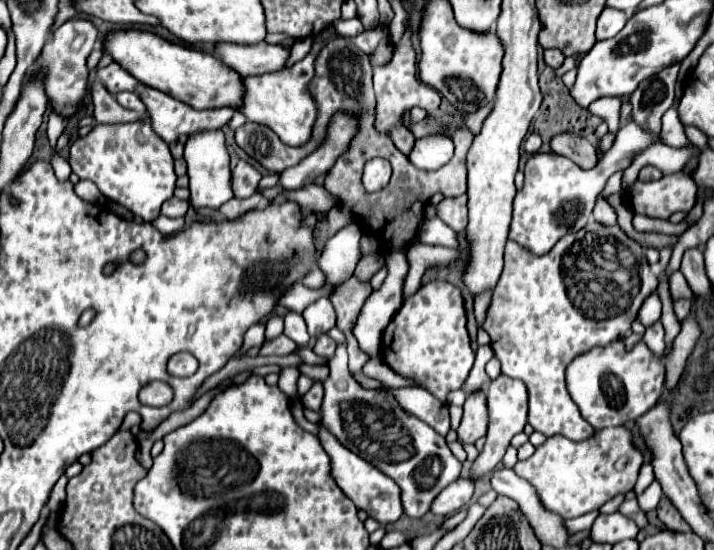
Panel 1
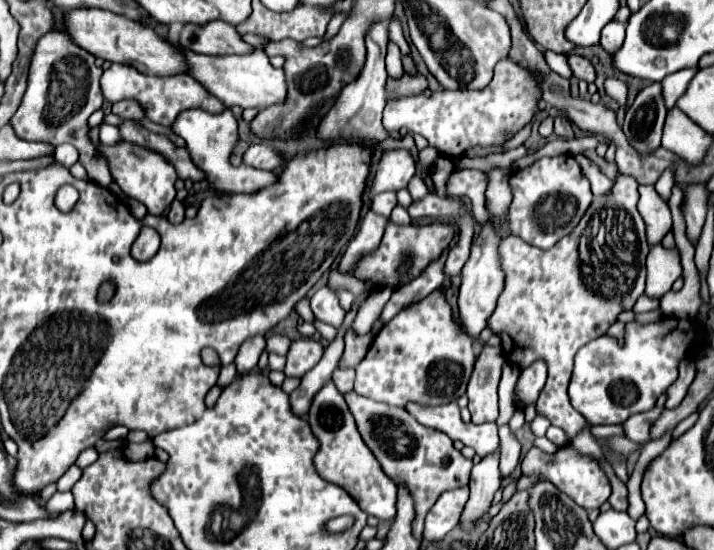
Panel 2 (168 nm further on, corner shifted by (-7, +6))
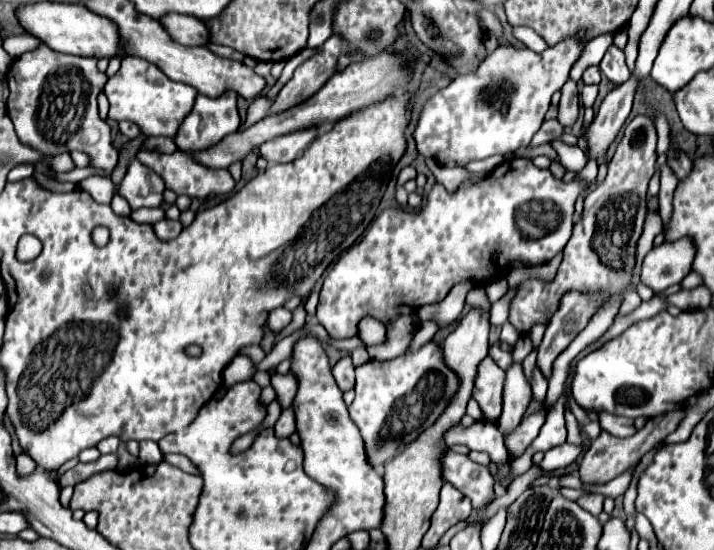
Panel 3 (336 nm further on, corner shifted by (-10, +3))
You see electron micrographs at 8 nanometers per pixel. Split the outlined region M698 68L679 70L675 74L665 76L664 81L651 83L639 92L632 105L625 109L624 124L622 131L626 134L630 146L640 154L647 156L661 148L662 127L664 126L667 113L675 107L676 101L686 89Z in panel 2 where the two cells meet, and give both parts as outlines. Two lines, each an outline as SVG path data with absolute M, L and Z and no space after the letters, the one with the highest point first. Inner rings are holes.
M698 68L679 70L675 74L665 76L664 81L661 81L661 94L664 100L664 106L667 111L675 107L676 101L686 89L692 77L696 74Z
M655 82L639 92L632 105L625 109L622 131L630 146L647 156L661 148L662 127L667 113L661 94L661 83Z

